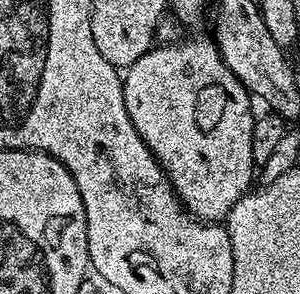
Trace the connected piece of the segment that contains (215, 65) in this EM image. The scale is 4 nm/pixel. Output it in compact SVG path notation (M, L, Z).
M185 37L174 45L149 49L124 70L121 86L123 103L139 139L147 143L154 159L173 184L173 192L194 217L210 223L228 218L231 207L250 192L255 181L255 166L251 155L251 131L255 110L249 106L251 95L231 75L231 67L221 58L216 40L209 37Z

